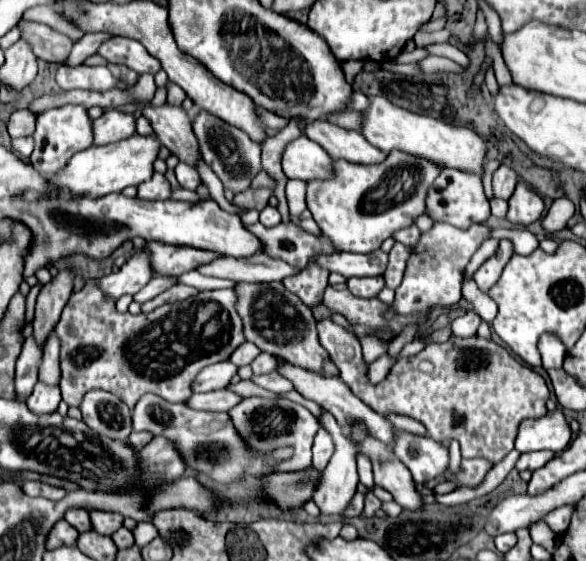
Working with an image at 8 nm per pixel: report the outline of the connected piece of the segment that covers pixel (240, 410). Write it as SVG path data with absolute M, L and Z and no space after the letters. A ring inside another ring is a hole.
M253 396L253 398L245 398L237 406L233 406L229 410L229 414L231 414L231 420L235 422L235 428L239 430L239 434L257 452L265 454L265 452L271 452L279 446L293 446L295 448L295 454L287 462L287 466L285 466L285 462L279 464L281 472L297 472L297 470L307 470L311 466L311 446L313 446L313 438L319 430L319 422L301 404L295 404L291 400L285 400L285 398Z

